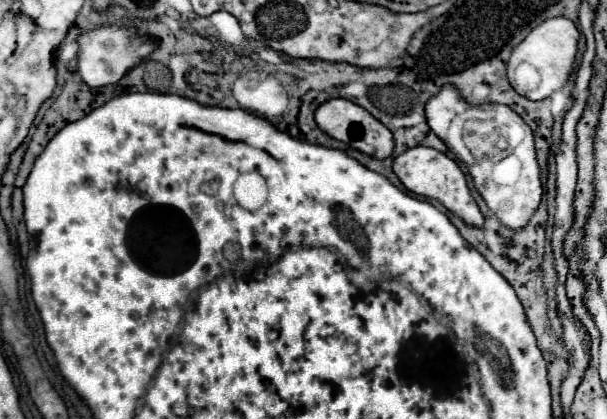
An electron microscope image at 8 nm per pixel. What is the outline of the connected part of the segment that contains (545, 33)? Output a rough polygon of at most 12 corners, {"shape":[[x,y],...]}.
{"shape":[[549,18],[513,50],[507,64],[529,62],[541,82],[535,100],[561,90],[575,66],[577,24]]}

